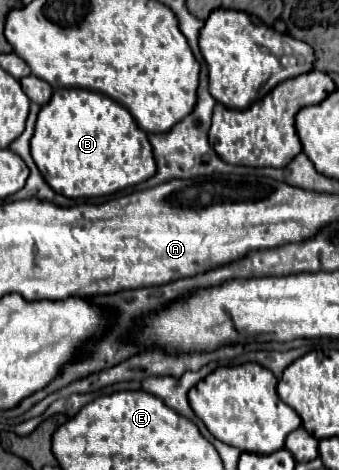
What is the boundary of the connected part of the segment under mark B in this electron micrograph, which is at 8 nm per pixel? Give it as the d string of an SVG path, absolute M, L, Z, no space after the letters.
M55 89L47 105L41 107L37 115L35 133L31 139L31 155L45 181L65 197L101 197L113 191L127 189L141 181L147 181L155 173L155 159L147 133L139 129L131 113L117 101L87 89Z

